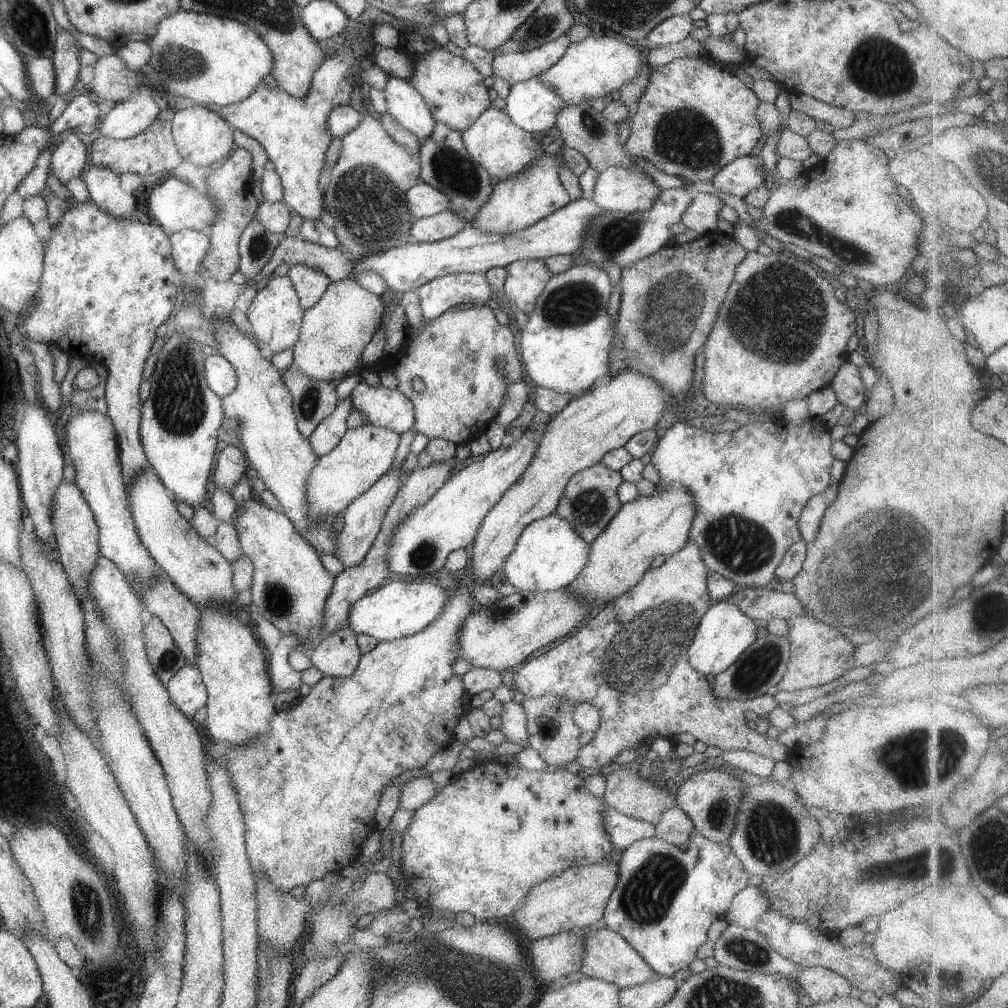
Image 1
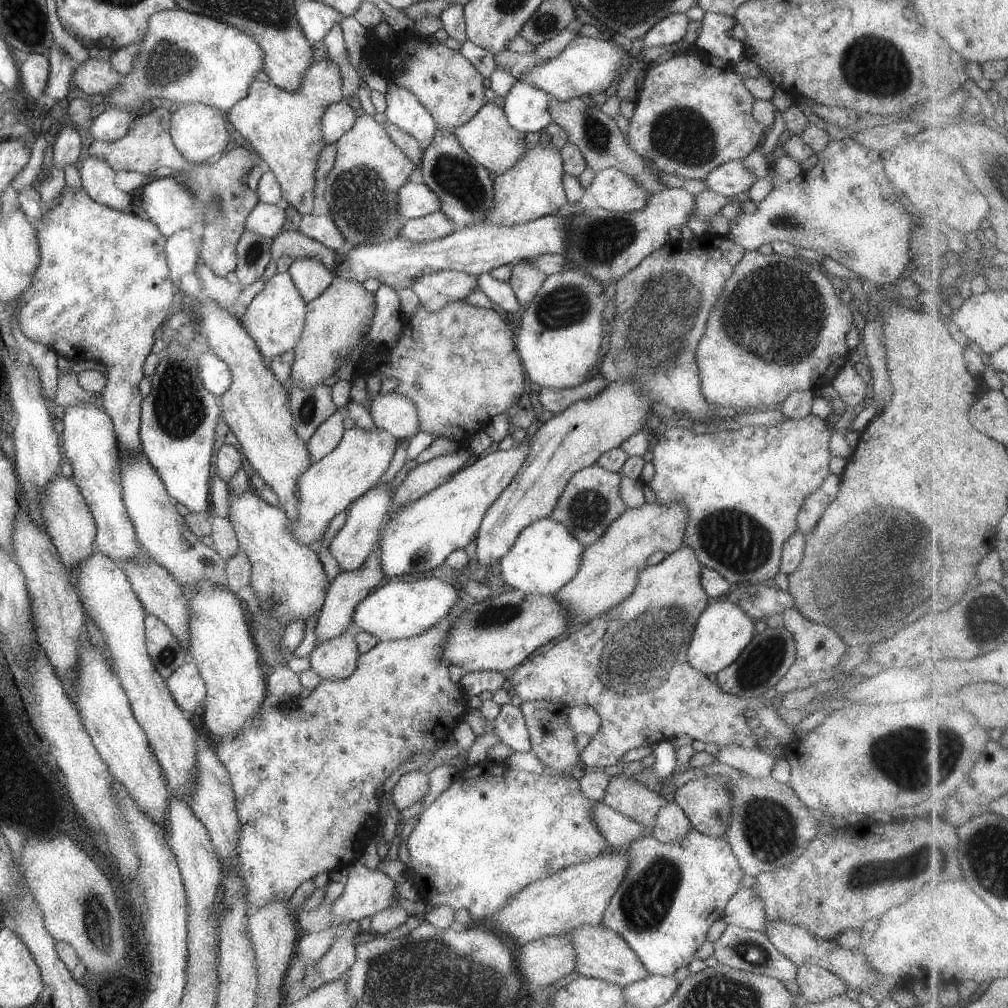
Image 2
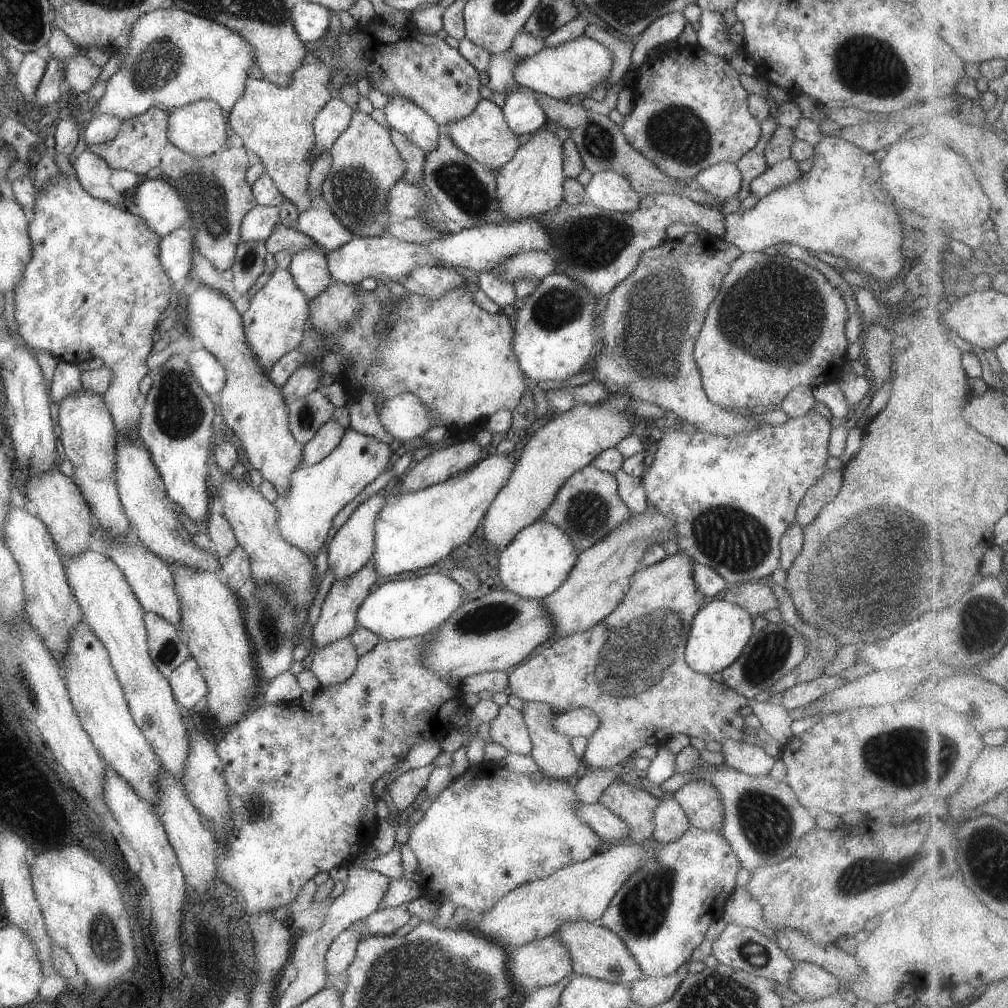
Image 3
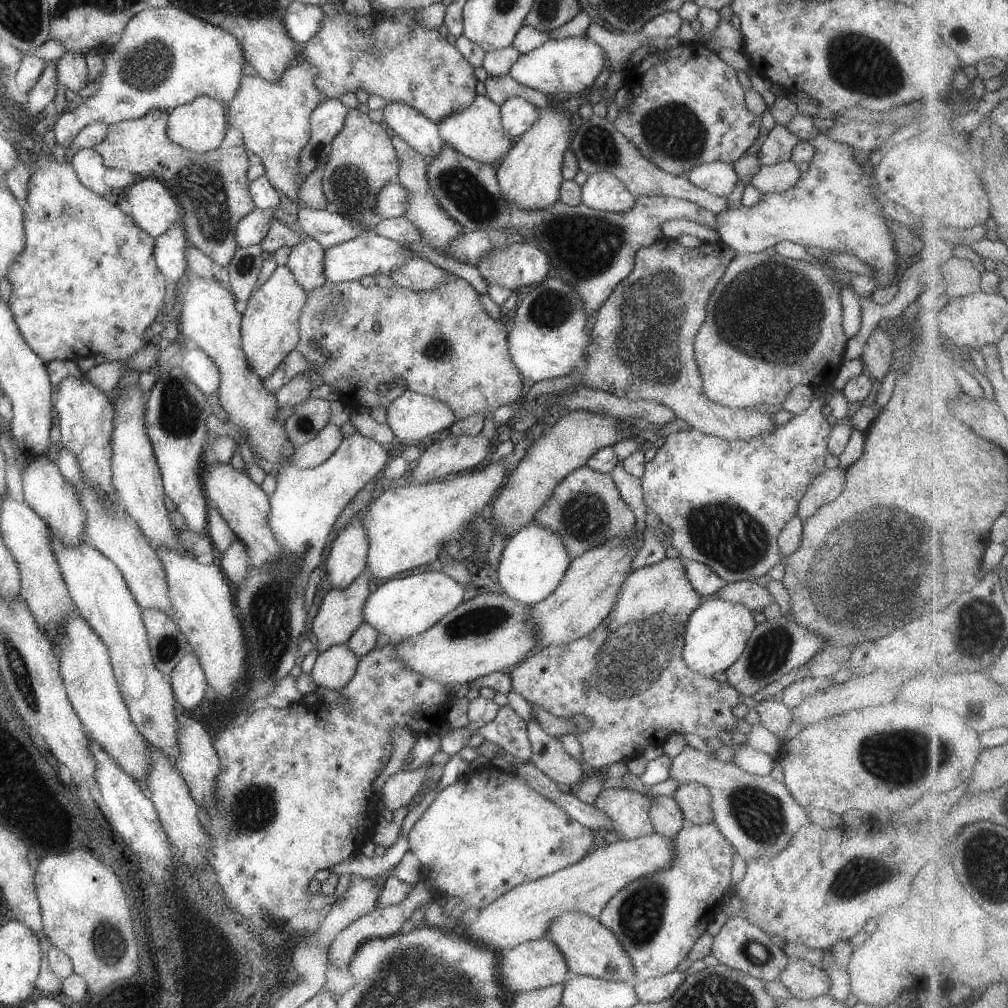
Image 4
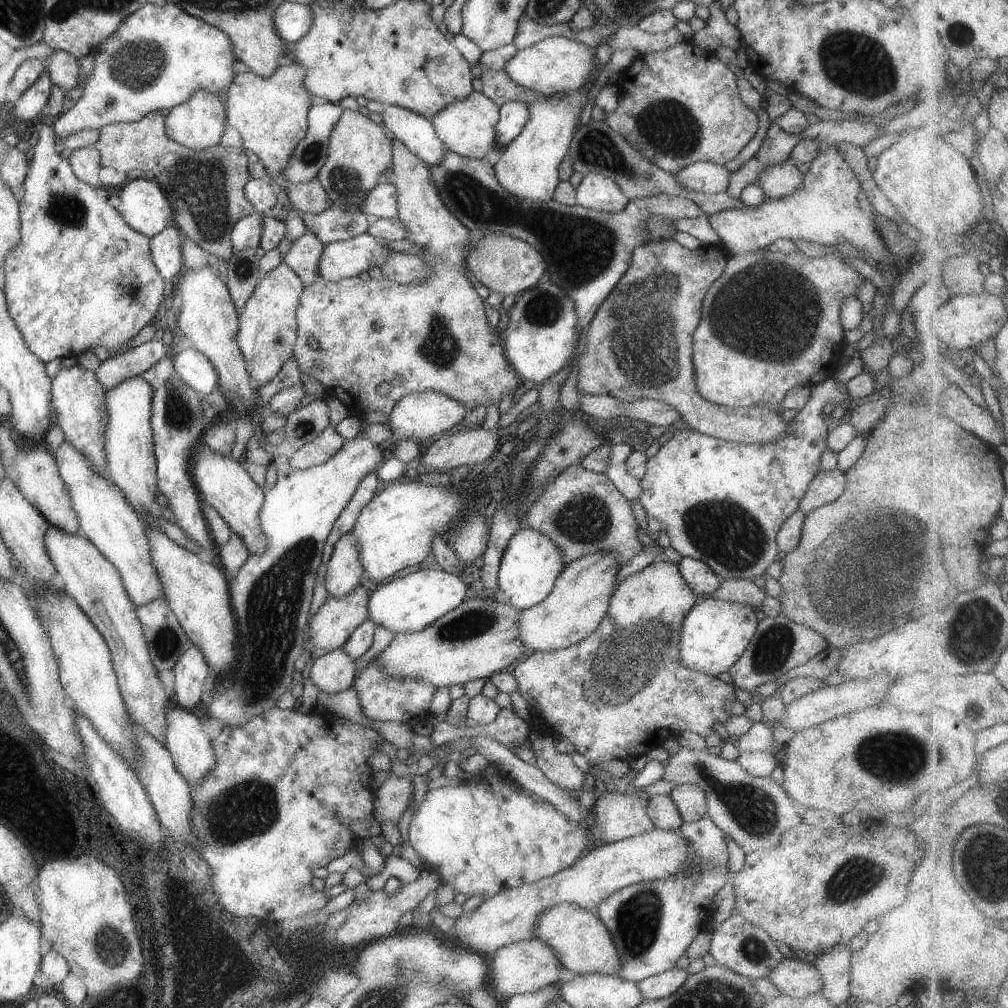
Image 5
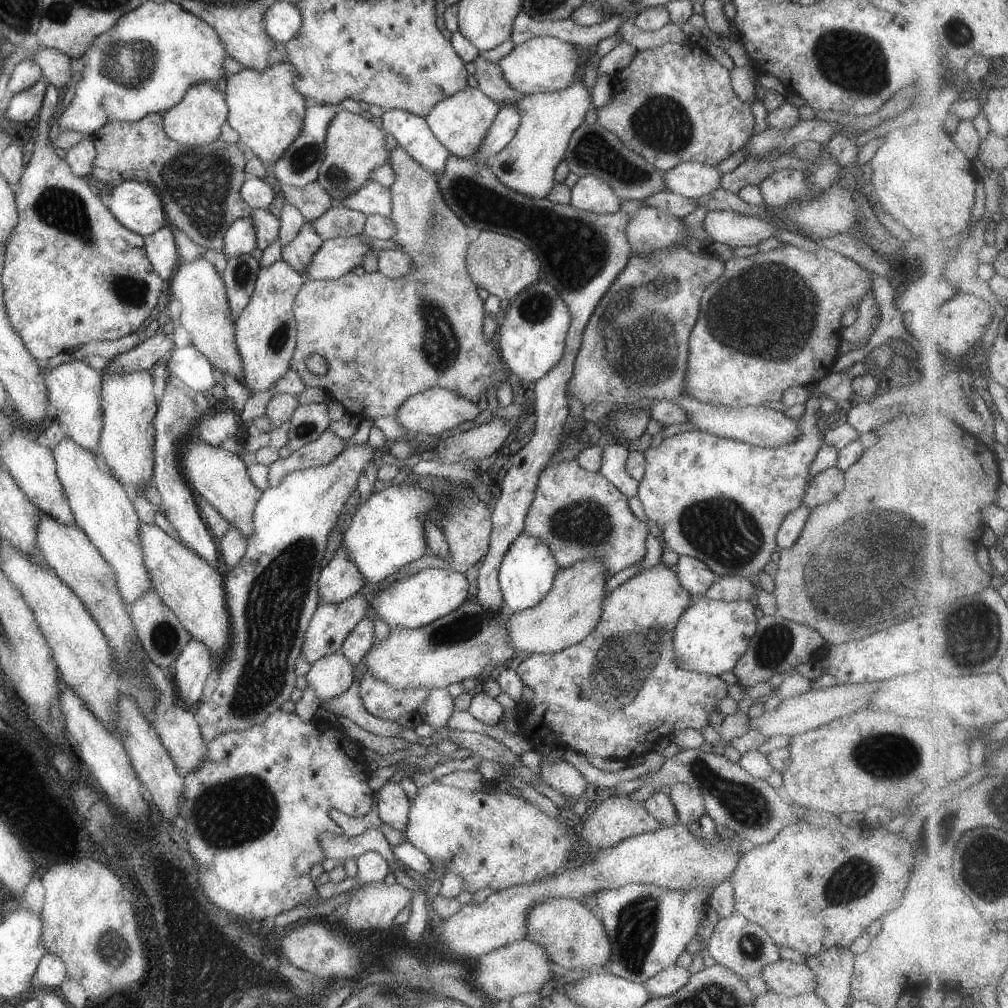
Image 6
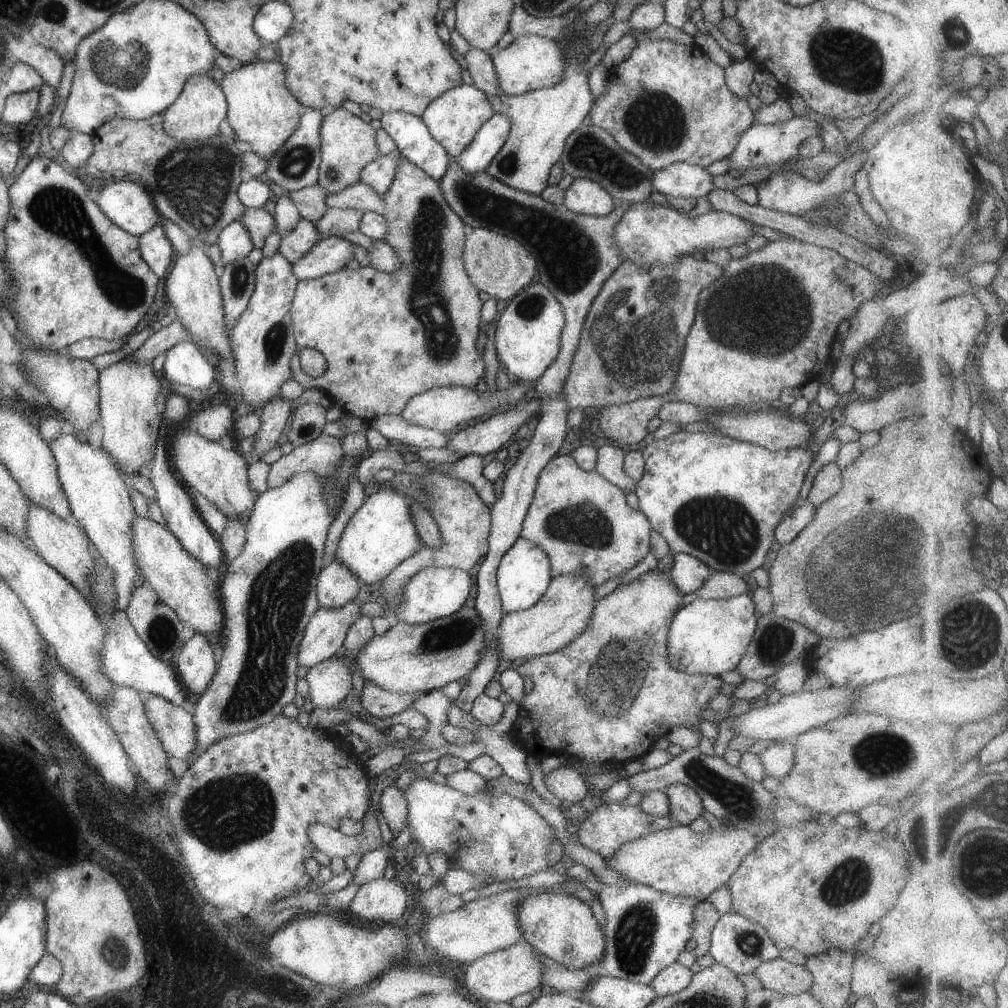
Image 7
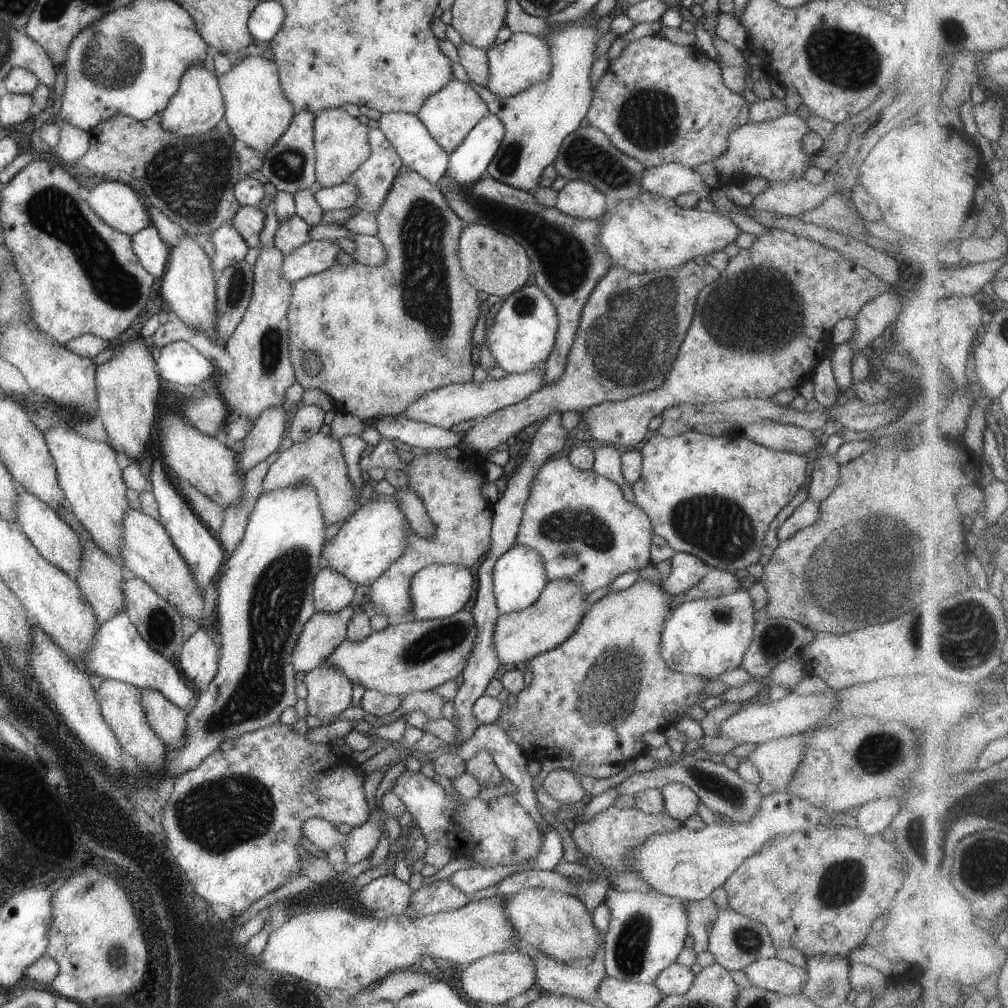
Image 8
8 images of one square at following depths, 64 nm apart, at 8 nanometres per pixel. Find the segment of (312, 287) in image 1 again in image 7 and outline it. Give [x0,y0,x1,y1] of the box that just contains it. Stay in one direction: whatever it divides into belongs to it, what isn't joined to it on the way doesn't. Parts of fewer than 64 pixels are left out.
[279,218,322,263]

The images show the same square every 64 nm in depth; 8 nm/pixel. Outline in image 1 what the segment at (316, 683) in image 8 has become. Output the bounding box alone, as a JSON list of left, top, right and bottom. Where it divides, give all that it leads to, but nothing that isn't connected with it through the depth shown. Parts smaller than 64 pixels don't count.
[308,626,362,676]

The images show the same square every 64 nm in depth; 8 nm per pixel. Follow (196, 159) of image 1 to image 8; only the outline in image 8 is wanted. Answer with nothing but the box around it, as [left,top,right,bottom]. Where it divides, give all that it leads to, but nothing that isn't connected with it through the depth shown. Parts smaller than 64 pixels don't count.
[161,64,225,136]

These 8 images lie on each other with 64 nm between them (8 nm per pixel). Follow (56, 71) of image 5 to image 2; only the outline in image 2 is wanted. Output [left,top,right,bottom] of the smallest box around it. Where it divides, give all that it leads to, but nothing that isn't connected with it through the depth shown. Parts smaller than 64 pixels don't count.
[72,58,119,95]

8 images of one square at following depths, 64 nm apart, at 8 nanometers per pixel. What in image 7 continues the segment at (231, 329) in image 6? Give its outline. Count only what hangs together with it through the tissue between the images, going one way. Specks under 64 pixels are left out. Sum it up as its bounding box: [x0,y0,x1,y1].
[85,113,247,362]

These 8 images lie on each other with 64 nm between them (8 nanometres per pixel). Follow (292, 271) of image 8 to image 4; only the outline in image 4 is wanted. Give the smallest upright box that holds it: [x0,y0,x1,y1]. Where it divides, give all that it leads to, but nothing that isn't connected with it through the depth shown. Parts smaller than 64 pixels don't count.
[324,230,418,283]

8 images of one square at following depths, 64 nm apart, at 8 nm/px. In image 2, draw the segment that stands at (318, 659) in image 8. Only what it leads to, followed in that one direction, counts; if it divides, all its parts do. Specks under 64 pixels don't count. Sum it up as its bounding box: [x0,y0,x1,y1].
[315,547,384,643]

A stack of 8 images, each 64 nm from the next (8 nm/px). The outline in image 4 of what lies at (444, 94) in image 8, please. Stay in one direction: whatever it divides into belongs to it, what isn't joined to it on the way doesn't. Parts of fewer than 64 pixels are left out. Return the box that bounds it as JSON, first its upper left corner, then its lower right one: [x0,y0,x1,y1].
[438,95,515,166]

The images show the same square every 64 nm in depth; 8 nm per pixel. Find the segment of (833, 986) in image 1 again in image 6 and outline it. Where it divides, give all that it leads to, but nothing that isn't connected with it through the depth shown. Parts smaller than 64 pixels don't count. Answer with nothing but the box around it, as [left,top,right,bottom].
[762,958,816,997]

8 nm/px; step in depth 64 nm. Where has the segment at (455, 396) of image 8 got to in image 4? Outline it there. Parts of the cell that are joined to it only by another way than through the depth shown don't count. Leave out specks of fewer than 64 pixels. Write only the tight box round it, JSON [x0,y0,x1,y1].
[385,391,456,442]

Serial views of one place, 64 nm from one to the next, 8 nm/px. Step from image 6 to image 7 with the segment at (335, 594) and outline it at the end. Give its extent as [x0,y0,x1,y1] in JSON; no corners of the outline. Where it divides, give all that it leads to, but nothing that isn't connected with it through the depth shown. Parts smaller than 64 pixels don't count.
[317,561,363,607]

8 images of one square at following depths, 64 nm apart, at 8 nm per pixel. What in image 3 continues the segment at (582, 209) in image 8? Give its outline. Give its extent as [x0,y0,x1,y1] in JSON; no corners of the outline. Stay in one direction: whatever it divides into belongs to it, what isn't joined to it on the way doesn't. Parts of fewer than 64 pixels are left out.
[585,169,641,212]

